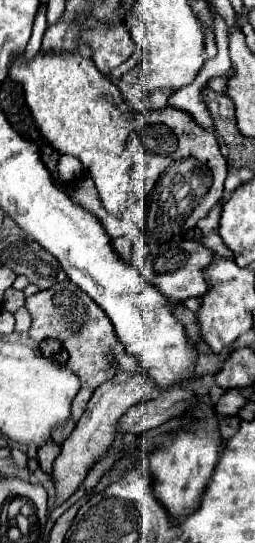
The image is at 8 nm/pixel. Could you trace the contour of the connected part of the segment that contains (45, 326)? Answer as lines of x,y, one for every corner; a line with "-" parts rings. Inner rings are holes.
64,280
44,292
36,292
34,296
28,296
26,310
32,312
32,326
28,330
30,338
34,342
40,342
44,338
58,338
70,354
68,364
64,368
72,370
80,378
80,390
72,402
72,418
64,426
58,426
52,430
52,440
56,444
62,444
74,430
80,416
84,414
92,392
100,386
100,382
114,378
114,374
118,372
114,358
110,354
118,340
114,334
114,326
110,318
104,314
104,310
92,298
88,298
78,286
74,286
70,280

